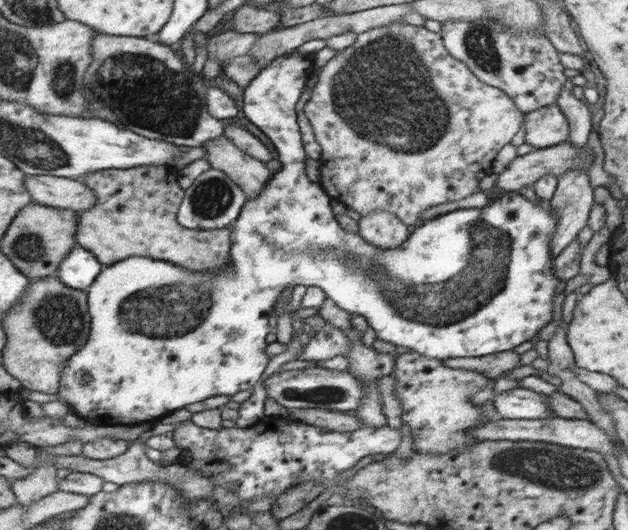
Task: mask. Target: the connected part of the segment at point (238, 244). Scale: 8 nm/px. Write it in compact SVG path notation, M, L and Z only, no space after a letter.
M289 51L285 53L281 57L274 57L269 64L264 67L254 78L250 80L247 86L243 88L243 99L242 99L242 112L244 116L252 123L272 144L276 149L276 154L278 154L278 162L280 162L281 167L279 170L271 174L268 181L266 181L266 185L264 185L264 189L258 193L258 197L254 197L254 199L248 201L247 204L243 205L243 210L239 212L239 219L236 220L236 223L232 225L231 232L231 255L232 262L228 265L228 268L213 268L212 272L208 274L208 272L186 272L186 270L180 270L180 266L174 266L174 264L168 264L168 262L162 262L162 260L152 260L152 258L146 258L146 256L131 256L126 260L121 260L116 264L112 263L110 266L105 266L103 271L100 273L100 276L97 277L90 289L86 292L88 294L88 302L89 309L91 312L91 317L93 318L93 322L91 324L91 335L89 339L86 341L86 344L79 348L67 362L67 367L63 368L61 372L62 378L60 381L60 388L57 394L59 395L59 400L65 402L67 406L78 416L82 417L87 423L91 423L92 425L100 426L102 425L110 425L114 426L114 424L118 425L136 425L140 423L146 423L151 421L158 421L162 417L168 415L174 410L178 410L178 408L182 408L186 406L186 404L194 404L194 402L200 402L200 400L204 400L209 396L232 396L236 394L236 392L240 392L240 390L252 389L252 386L260 380L260 376L262 376L262 371L268 362L268 355L264 353L264 347L267 345L264 338L266 338L266 334L270 332L271 328L268 326L268 314L270 314L270 308L272 308L272 304L274 304L274 298L278 297L278 294L285 288L293 288L296 284L302 284L305 287L316 287L325 292L325 296L334 302L336 306L339 306L341 309L344 309L346 312L352 313L353 315L364 316L365 320L368 321L368 326L372 328L375 332L375 338L380 340L385 340L386 342L390 341L394 346L404 346L409 348L410 351L419 352L424 358L430 357L433 359L445 359L445 358L462 358L462 357L477 357L482 355L492 355L495 353L499 353L502 351L510 351L518 344L522 344L523 342L529 341L534 334L538 334L538 328L540 326L546 325L546 322L550 322L552 318L552 298L558 295L558 286L560 286L560 282L562 280L554 278L552 272L550 272L550 266L552 266L552 259L556 256L551 256L549 253L549 243L550 236L554 234L554 228L556 228L556 216L555 210L551 210L552 206L550 206L550 202L542 201L538 199L538 203L534 204L534 202L528 202L524 197L522 197L516 191L510 192L501 192L497 193L496 196L492 197L489 200L489 203L484 208L462 208L459 210L453 210L441 215L438 215L436 218L432 218L422 224L419 228L414 228L414 231L411 234L408 234L408 240L405 240L401 246L397 246L396 248L378 248L373 244L370 244L368 241L364 240L360 236L356 236L356 234L350 234L350 232L346 232L346 230L342 230L336 222L334 222L334 218L332 218L332 212L330 212L330 198L328 198L327 194L324 193L323 186L318 186L318 184L314 184L314 182L310 182L308 178L306 178L306 174L304 174L304 150L302 150L302 142L300 142L300 134L298 134L298 126L296 126L296 112L294 112L294 108L296 108L296 102L298 102L298 96L302 94L302 90L305 90L304 84L306 84L306 80L308 80L308 76L310 76L310 64L312 64L312 60L310 58L304 58L304 55L298 53L297 51Z

